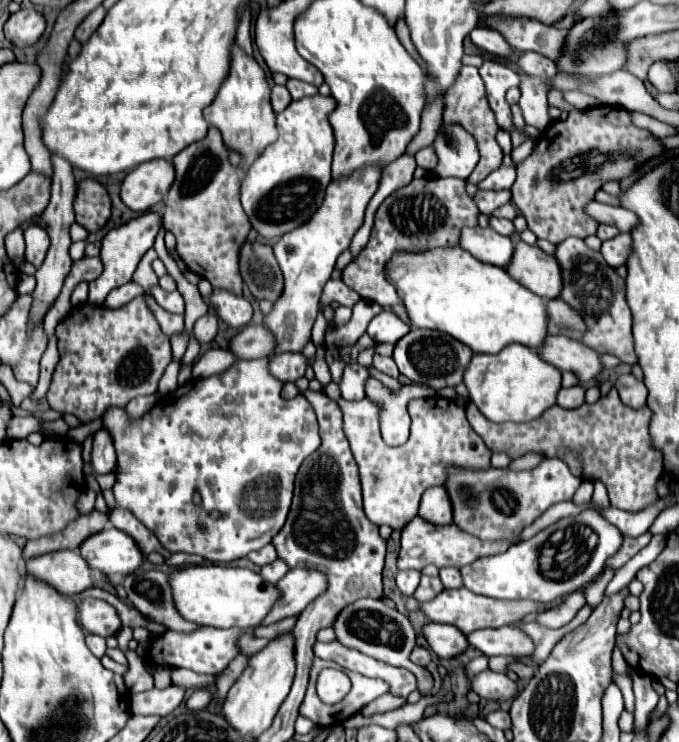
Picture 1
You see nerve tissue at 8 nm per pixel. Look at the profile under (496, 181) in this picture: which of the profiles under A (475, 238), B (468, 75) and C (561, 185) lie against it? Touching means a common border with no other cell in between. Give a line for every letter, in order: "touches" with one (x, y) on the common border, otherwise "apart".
A: apart
B: touches (488, 174)
C: touches (516, 176)

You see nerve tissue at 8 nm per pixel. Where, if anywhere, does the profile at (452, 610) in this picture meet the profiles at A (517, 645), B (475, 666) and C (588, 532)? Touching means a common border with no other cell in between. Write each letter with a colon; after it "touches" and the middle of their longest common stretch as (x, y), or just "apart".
A: touches (488, 627)
B: apart
C: touches (502, 598)

